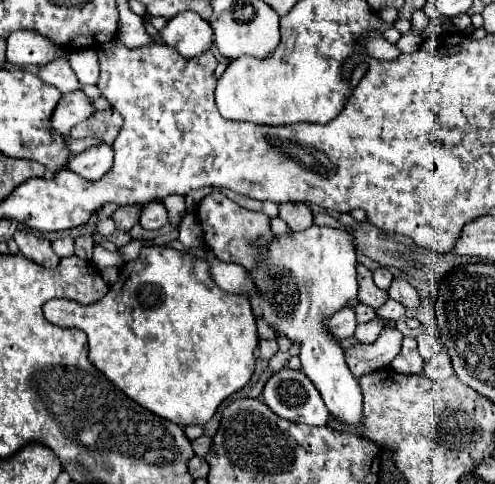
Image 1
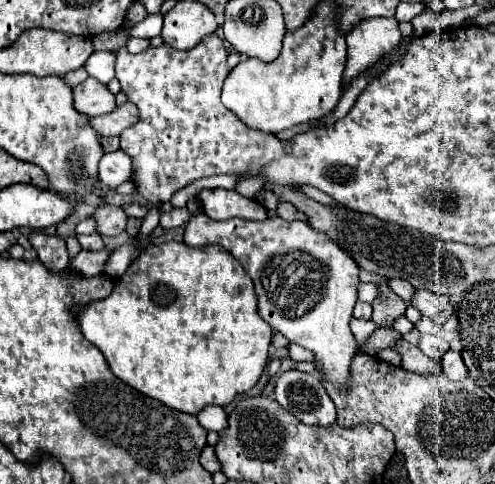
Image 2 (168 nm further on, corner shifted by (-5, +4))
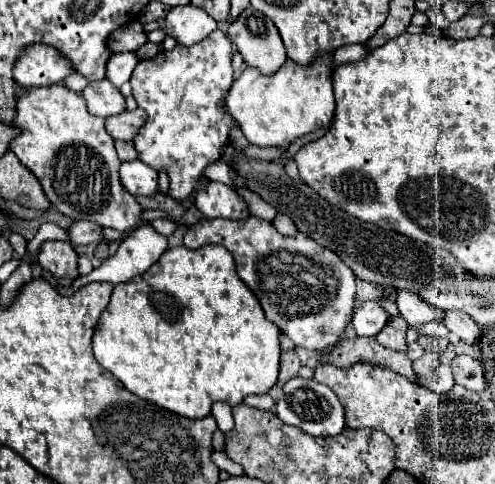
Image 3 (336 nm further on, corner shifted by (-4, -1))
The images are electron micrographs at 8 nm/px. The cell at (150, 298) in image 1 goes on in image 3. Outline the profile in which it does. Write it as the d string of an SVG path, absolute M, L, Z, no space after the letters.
M178 246L166 250L144 274L114 286L112 300L94 330L92 348L96 360L132 394L180 416L204 418L216 400L236 406L246 396L264 394L276 384L278 334L278 326L264 318L258 298L236 274L234 258L224 246L198 250Z

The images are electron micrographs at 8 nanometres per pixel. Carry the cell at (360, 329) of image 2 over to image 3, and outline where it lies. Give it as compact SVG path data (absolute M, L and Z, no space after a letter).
M344 336L334 348L320 356L320 364L332 366L350 366L352 362L368 362L372 366L384 366L398 374L404 374L408 380L416 382L412 372L412 360L406 352L396 352L380 346L376 338L368 336Z

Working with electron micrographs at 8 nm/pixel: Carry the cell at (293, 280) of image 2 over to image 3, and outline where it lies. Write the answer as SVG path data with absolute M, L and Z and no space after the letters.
M256 216L248 220L202 218L188 228L184 246L196 250L206 244L222 244L232 252L238 276L256 294L266 318L296 346L326 350L346 332L354 314L356 276L332 250L322 248L316 240L300 232L296 236L282 236L272 222Z

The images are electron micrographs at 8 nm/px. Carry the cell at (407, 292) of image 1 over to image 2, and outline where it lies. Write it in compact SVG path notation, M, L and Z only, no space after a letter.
M419 289L415 291L415 297L413 297L413 305L425 315L425 317L433 317L441 311L445 311L449 307L449 297L447 295L437 295L433 291L425 291L425 289Z

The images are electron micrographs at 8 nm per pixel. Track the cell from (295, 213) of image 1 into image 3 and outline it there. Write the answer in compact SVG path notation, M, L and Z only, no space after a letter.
M276 214L274 226L276 226L276 230L278 230L280 234L284 234L284 236L292 236L292 234L298 232L298 230L296 230L296 224L294 224L292 218L288 218L286 214Z

